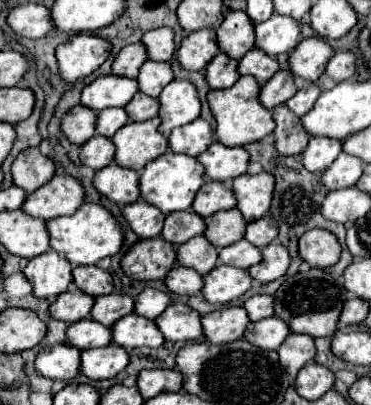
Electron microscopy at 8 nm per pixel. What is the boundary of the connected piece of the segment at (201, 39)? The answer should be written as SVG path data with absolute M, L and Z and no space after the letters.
M199 29L183 39L177 49L177 59L187 71L201 71L209 65L209 61L219 53L215 31Z

